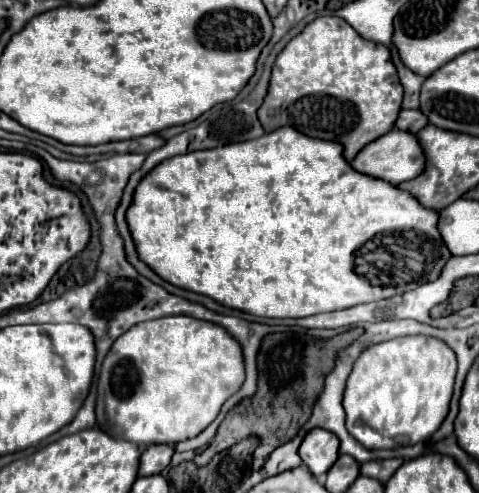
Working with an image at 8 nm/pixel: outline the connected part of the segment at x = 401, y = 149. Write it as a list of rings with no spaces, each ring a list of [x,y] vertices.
[[[396,128],[390,130],[388,134],[376,138],[374,142],[366,144],[358,154],[356,158],[350,162],[350,166],[360,172],[360,174],[366,174],[366,176],[374,176],[374,178],[380,178],[380,180],[386,180],[390,184],[400,184],[404,180],[410,180],[414,176],[418,176],[422,170],[424,170],[424,156],[422,156],[422,150],[418,146],[418,140],[414,134],[410,132],[398,132]]]

